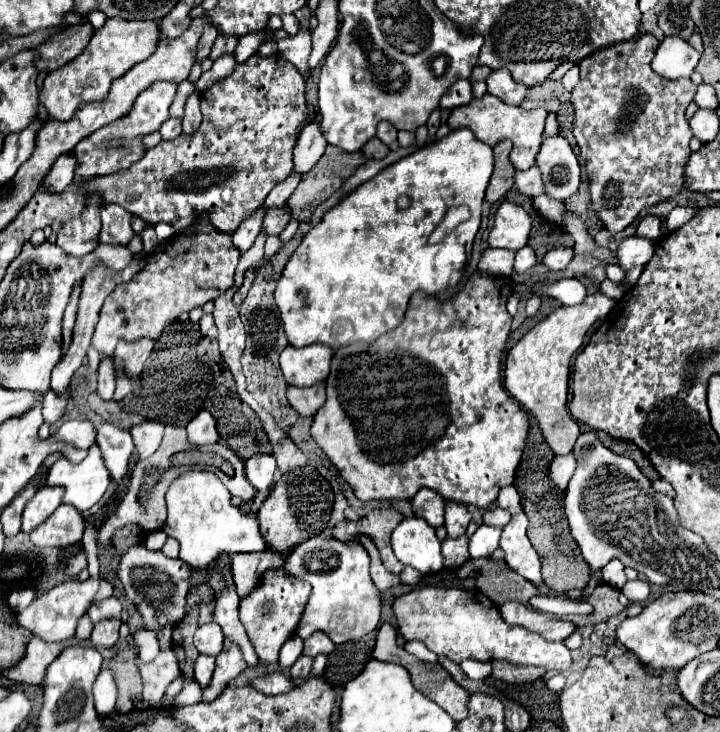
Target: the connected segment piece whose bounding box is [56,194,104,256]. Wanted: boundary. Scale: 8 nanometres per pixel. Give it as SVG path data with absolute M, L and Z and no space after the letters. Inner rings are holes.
M88 194L86 208L82 216L64 222L58 230L58 246L72 256L86 256L96 250L100 238L100 208L102 208L100 194Z

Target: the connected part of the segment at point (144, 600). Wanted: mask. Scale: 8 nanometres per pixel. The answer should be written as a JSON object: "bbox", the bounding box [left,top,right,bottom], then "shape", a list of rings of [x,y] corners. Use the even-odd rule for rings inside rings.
{"bbox":[118,546,190,634],"shape":[[[132,546],[126,554],[122,554],[118,580],[122,582],[126,596],[138,608],[148,630],[158,634],[166,626],[176,626],[182,622],[186,594],[190,590],[190,568],[182,560],[172,560],[162,552],[152,552],[144,546]]]}

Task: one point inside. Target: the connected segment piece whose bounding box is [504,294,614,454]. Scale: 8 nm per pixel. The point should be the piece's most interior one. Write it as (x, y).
(537, 369)

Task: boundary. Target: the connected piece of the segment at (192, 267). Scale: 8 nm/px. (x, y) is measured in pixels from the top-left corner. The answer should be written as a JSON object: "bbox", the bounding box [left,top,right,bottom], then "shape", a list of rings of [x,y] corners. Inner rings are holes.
{"bbox":[92,214,240,356],"shape":[[[206,214],[198,218],[194,228],[198,230],[196,238],[178,234],[162,244],[156,254],[150,254],[146,270],[136,274],[132,282],[116,286],[116,292],[104,300],[92,338],[92,346],[102,356],[112,356],[118,340],[158,340],[166,326],[178,322],[182,312],[204,306],[206,302],[216,300],[220,292],[232,288],[240,258],[240,252],[232,244],[232,236],[212,228]]]}

